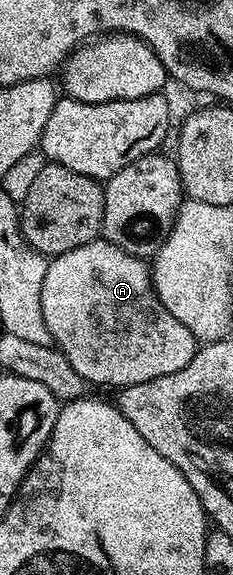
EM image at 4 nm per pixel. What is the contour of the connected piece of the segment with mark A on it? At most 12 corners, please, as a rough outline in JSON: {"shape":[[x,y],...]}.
{"shape":[[98,237],[48,262],[43,325],[84,382],[188,365],[150,266]]}

